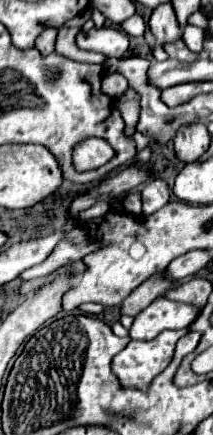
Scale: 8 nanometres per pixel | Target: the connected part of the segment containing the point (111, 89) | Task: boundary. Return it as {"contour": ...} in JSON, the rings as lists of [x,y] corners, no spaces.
{"contour":[[[109,73],[109,75],[105,75],[105,81],[103,81],[103,93],[107,93],[109,97],[119,97],[119,95],[123,95],[125,91],[127,91],[127,81],[125,81],[125,77],[121,77],[119,73]]]}

